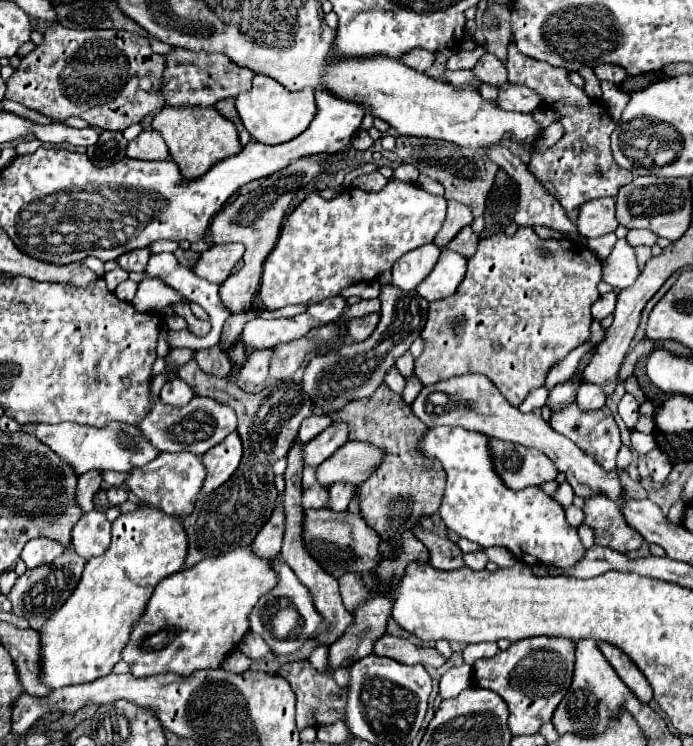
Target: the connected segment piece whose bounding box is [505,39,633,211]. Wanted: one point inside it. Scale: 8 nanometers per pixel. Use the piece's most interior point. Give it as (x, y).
(579, 167)

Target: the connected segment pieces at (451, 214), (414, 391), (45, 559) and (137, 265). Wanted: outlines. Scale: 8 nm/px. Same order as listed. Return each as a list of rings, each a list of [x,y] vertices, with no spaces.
[[[449,201],[445,223],[443,223],[443,227],[437,233],[437,237],[435,237],[433,243],[443,249],[453,239],[453,235],[457,235],[457,231],[461,231],[461,227],[471,225],[471,223],[473,223],[473,215],[471,215],[469,207],[457,203],[457,201]]]
[[[411,377],[411,379],[407,379],[407,387],[405,387],[405,391],[403,391],[401,397],[405,399],[407,405],[411,405],[415,401],[415,397],[419,395],[421,389],[423,389],[423,383],[417,377]]]
[[[35,537],[27,541],[27,545],[23,547],[21,559],[25,561],[27,569],[33,569],[45,563],[53,563],[63,551],[65,551],[65,545],[61,545],[59,541],[49,537]]]
[[[133,249],[129,253],[123,253],[121,259],[117,259],[119,267],[123,267],[127,273],[131,271],[145,271],[145,263],[149,261],[149,249]]]

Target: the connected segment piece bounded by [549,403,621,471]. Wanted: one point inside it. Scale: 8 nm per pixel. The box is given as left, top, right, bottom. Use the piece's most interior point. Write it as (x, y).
(596, 432)

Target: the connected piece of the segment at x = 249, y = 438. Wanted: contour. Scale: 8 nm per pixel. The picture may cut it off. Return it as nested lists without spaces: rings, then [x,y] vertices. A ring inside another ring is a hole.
[[[195,359],[187,361],[179,369],[179,377],[195,391],[195,395],[211,397],[219,403],[229,405],[239,417],[237,433],[243,441],[243,459],[231,479],[209,495],[199,497],[193,513],[183,519],[183,527],[189,535],[189,553],[185,559],[185,569],[189,569],[209,555],[227,553],[241,545],[253,543],[255,535],[267,523],[269,515],[277,505],[279,493],[273,485],[273,463],[285,457],[293,441],[297,441],[299,425],[305,417],[313,413],[313,403],[293,383],[269,385],[259,393],[241,391],[241,387],[227,379],[205,375]]]

